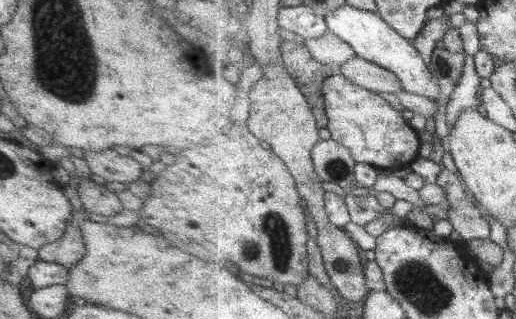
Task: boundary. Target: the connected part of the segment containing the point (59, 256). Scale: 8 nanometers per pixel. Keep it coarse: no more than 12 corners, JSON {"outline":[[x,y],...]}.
{"outline":[[87,211],[70,216],[61,239],[42,245],[38,259],[69,271],[85,253],[79,229]]}

